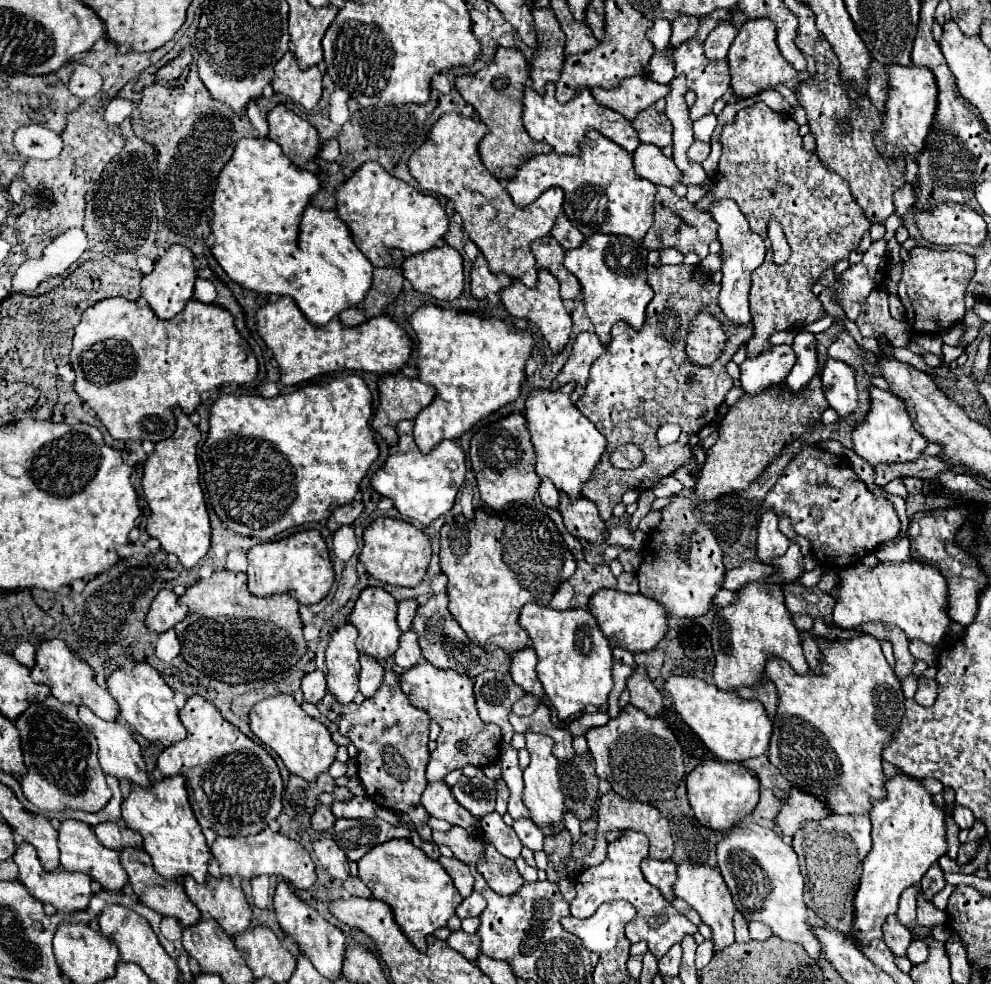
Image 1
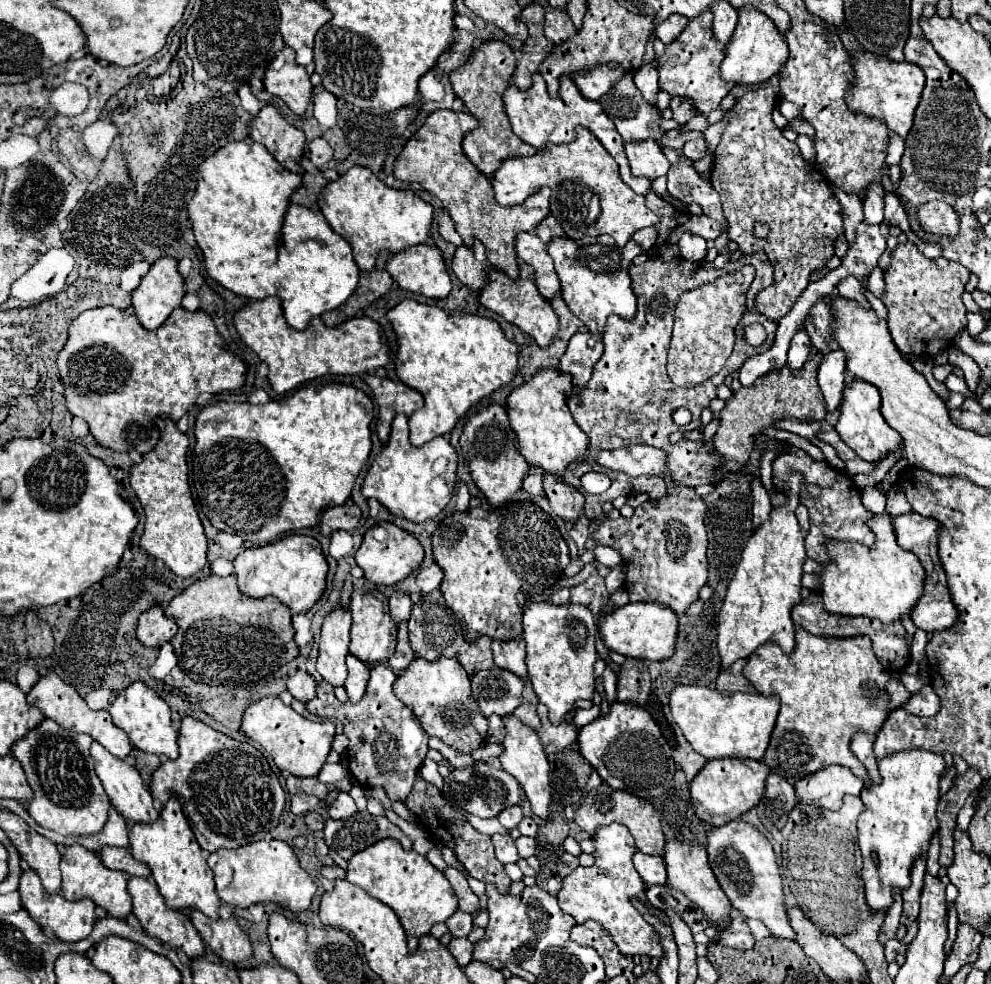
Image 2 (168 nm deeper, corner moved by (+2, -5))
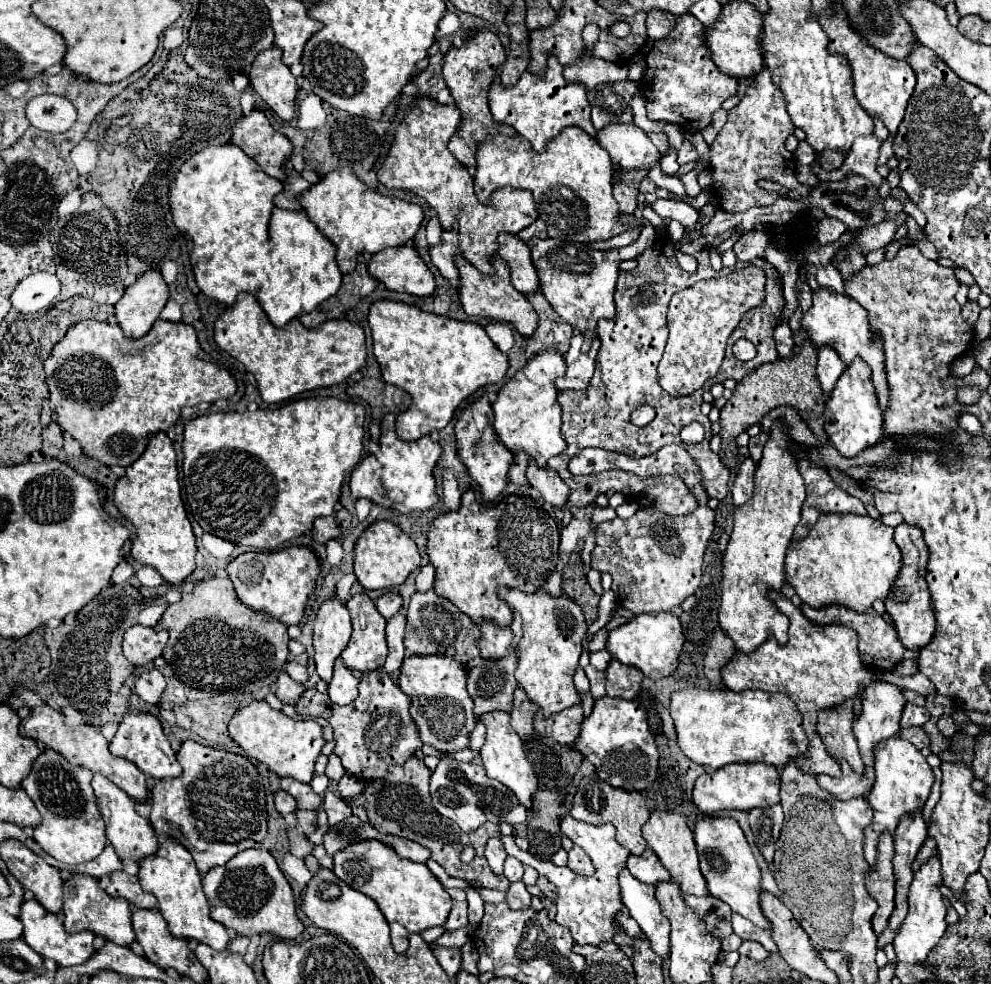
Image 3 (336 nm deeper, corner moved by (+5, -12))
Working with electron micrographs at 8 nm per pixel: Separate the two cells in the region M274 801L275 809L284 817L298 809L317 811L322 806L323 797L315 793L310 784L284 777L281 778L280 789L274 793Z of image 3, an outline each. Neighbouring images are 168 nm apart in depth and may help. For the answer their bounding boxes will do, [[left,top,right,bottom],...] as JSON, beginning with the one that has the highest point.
[[280,777,323,811],[274,789,298,817]]

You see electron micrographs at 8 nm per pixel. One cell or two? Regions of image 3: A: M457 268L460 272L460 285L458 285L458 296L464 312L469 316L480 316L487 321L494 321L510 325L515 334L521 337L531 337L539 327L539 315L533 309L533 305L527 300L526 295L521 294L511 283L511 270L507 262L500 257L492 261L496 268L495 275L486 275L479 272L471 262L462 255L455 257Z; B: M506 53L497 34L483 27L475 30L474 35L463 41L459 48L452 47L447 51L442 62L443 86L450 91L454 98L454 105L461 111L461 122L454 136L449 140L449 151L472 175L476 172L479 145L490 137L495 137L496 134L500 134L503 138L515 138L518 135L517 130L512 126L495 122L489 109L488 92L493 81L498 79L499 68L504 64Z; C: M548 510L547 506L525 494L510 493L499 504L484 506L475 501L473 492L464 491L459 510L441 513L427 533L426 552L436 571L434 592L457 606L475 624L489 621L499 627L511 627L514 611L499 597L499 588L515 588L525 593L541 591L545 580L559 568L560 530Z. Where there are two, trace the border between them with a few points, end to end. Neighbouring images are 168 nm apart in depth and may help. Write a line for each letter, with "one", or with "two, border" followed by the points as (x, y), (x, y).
A: one
B: one
C: one

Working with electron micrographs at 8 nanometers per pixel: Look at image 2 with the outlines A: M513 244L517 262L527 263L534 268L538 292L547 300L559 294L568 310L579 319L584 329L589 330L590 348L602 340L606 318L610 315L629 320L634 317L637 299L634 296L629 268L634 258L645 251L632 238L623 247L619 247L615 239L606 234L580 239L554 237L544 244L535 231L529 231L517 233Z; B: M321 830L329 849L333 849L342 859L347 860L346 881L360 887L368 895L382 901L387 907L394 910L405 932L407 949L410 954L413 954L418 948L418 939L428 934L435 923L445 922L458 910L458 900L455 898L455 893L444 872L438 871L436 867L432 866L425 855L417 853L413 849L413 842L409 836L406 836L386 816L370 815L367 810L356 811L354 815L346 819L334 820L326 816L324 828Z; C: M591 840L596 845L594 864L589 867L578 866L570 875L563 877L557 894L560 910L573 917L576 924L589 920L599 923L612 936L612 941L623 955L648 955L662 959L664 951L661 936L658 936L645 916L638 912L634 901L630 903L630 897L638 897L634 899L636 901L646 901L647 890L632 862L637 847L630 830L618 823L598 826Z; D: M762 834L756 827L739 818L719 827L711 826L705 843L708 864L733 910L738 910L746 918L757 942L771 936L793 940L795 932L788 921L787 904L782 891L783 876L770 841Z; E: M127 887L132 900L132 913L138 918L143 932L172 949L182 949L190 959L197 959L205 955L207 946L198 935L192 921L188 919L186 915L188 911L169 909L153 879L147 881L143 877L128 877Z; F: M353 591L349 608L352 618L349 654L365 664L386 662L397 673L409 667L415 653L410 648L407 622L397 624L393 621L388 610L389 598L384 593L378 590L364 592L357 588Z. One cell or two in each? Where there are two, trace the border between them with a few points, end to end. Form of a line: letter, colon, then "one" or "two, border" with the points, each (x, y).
A: two, border (547, 244), (545, 250), (552, 259), (553, 269), (559, 280), (559, 294)
B: two, border (412, 849), (405, 850), (394, 838), (380, 838), (364, 849), (354, 853), (347, 860)
C: one
D: two, border (746, 918), (759, 920), (769, 930), (771, 935)
E: one
F: two, border (397, 624), (394, 651), (386, 661)

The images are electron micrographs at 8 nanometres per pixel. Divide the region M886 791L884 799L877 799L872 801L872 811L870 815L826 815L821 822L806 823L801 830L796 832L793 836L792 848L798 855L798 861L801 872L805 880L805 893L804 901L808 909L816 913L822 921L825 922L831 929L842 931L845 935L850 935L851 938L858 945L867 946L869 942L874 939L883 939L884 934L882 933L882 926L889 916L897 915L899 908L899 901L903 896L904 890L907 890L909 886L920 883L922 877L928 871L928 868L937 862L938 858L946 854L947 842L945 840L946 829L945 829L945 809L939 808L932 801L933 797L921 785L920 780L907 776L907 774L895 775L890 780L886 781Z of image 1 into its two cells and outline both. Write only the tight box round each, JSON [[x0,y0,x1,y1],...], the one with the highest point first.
[[850,774,947,946],[791,815,871,935]]

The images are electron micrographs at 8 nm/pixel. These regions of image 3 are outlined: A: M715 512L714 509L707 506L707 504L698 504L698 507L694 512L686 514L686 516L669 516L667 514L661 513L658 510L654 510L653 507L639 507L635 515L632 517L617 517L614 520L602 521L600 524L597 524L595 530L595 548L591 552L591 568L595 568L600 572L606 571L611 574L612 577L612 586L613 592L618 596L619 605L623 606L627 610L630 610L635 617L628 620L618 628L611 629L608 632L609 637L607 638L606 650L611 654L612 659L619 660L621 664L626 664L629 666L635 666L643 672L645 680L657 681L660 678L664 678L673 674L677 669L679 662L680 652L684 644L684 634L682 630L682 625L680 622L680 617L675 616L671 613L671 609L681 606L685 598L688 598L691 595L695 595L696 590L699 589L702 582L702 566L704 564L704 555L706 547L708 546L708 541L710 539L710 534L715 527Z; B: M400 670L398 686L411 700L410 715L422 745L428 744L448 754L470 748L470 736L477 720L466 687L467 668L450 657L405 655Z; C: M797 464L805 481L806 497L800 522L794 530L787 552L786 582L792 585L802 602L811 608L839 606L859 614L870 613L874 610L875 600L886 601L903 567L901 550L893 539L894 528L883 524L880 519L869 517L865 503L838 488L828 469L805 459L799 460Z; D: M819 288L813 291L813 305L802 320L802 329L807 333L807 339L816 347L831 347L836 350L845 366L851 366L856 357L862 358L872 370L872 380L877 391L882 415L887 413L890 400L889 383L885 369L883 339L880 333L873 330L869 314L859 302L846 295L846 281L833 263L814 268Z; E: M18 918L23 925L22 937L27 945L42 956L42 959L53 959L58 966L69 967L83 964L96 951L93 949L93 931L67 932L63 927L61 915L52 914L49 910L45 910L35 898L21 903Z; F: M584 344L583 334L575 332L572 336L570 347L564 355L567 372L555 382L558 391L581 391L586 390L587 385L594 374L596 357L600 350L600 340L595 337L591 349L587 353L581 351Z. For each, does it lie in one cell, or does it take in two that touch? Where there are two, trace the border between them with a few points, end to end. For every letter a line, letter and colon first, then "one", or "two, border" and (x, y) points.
A: two, border (670, 611), (661, 610), (635, 615)
B: one
C: two, border (867, 515), (847, 513), (824, 514), (810, 529), (805, 538), (792, 541)
D: two, border (819, 287), (822, 286), (845, 294)
E: one
F: one

